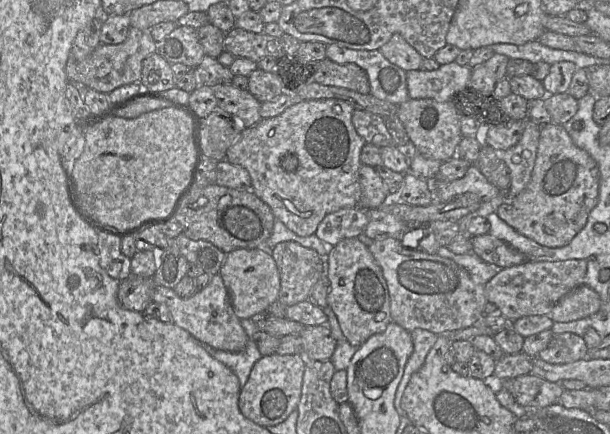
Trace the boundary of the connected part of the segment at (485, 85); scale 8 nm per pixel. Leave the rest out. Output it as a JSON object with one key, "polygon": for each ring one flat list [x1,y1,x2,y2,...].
{"polygon":[[494,54,489,60,472,69,469,86,484,96,493,96,496,84,506,77,510,58]]}

